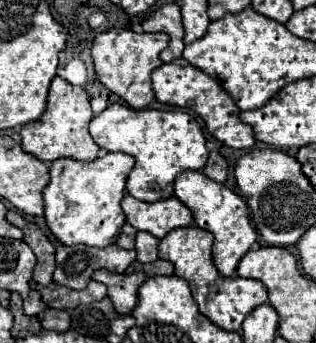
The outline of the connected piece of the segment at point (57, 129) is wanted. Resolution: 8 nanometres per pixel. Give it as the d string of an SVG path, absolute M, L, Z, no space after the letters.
M55 76L49 88L47 110L35 122L29 122L21 128L21 148L23 152L39 158L41 162L53 162L57 158L73 158L73 160L95 160L99 146L93 142L89 134L89 122L93 118L89 96L81 86L73 86L67 80Z

